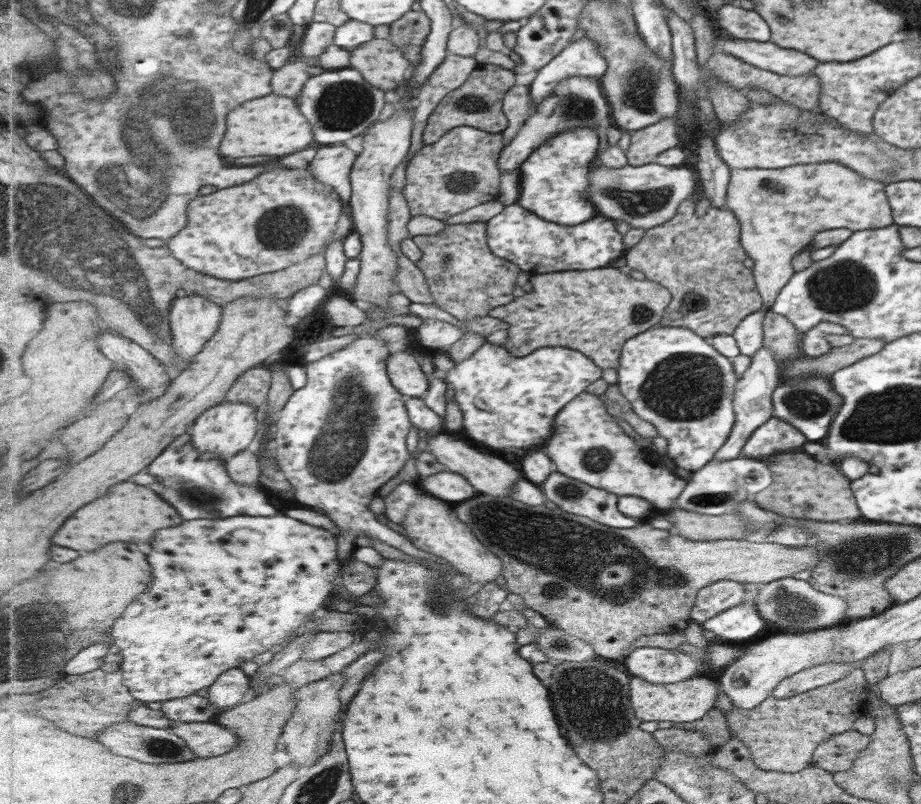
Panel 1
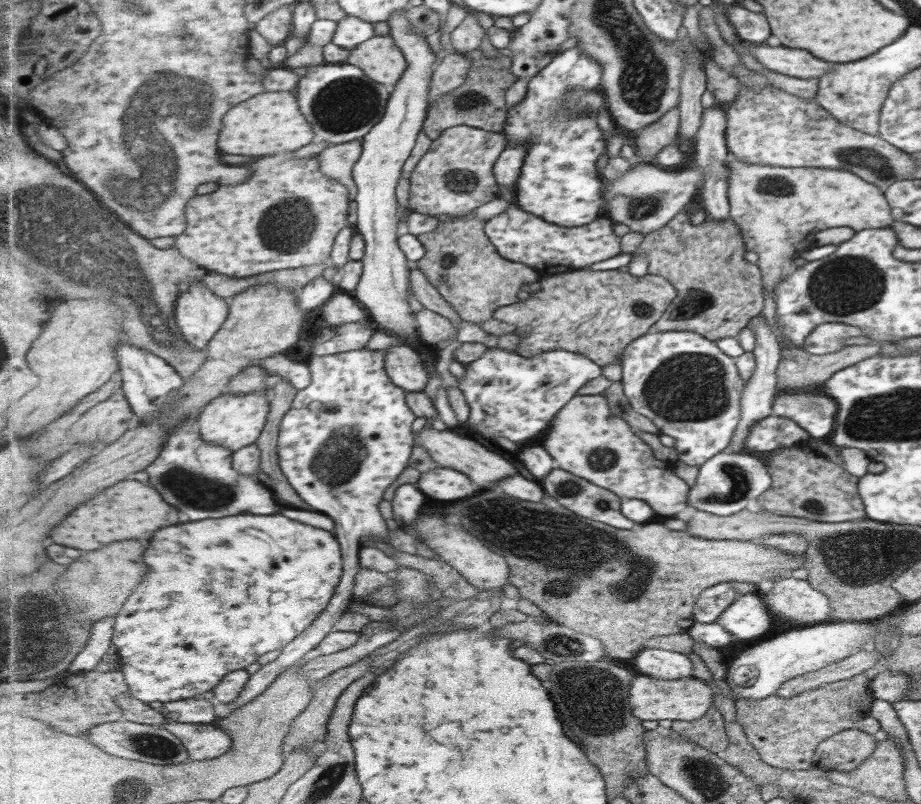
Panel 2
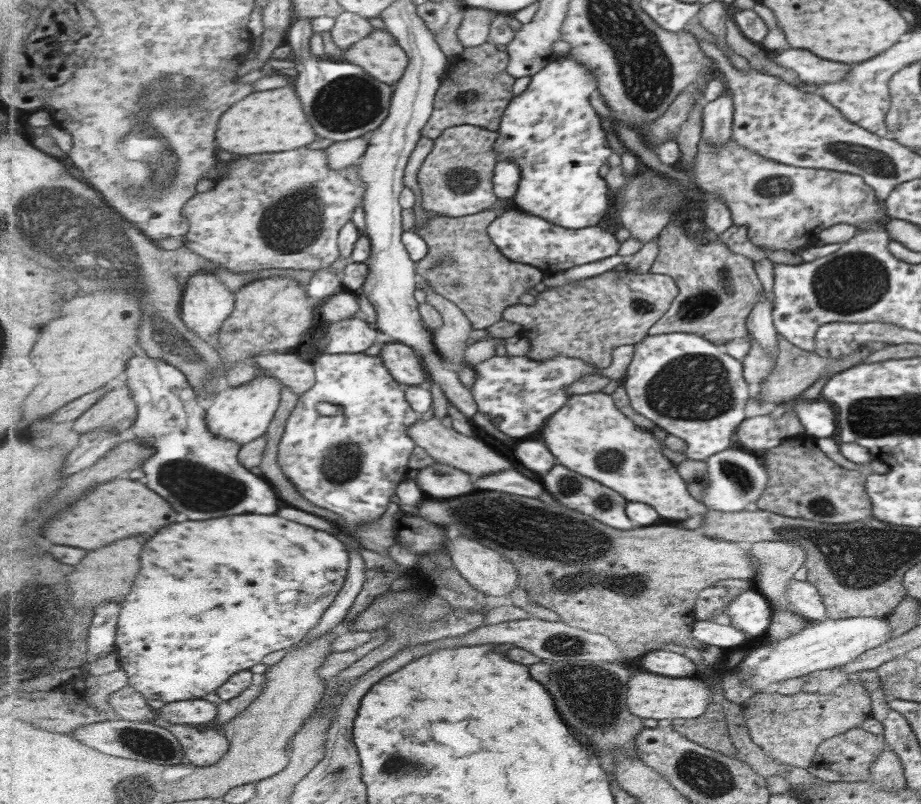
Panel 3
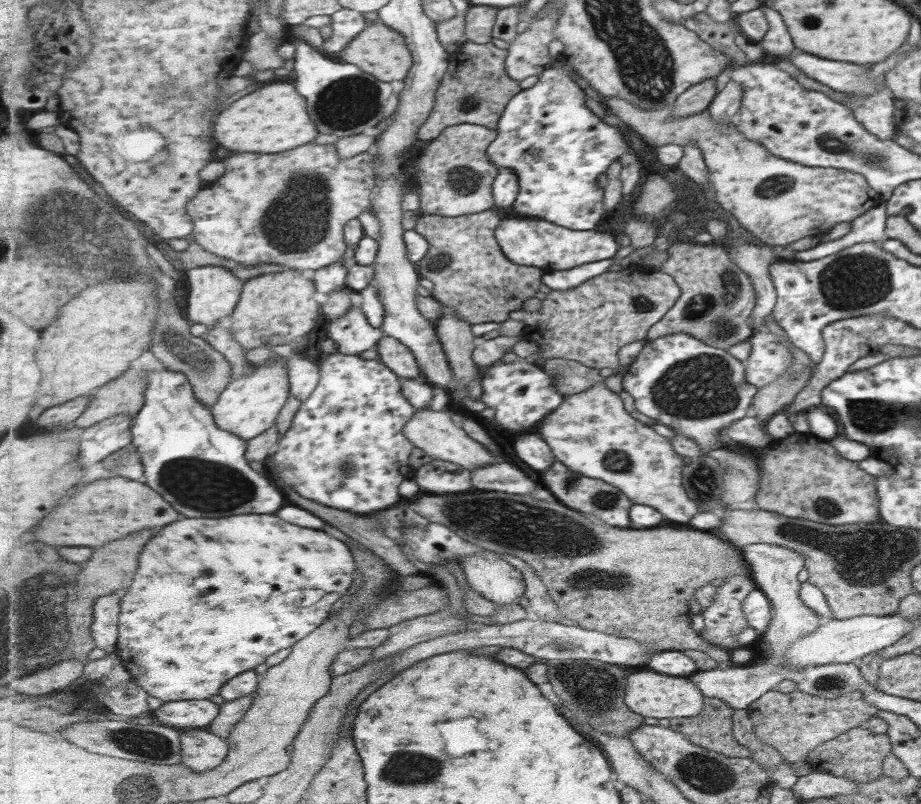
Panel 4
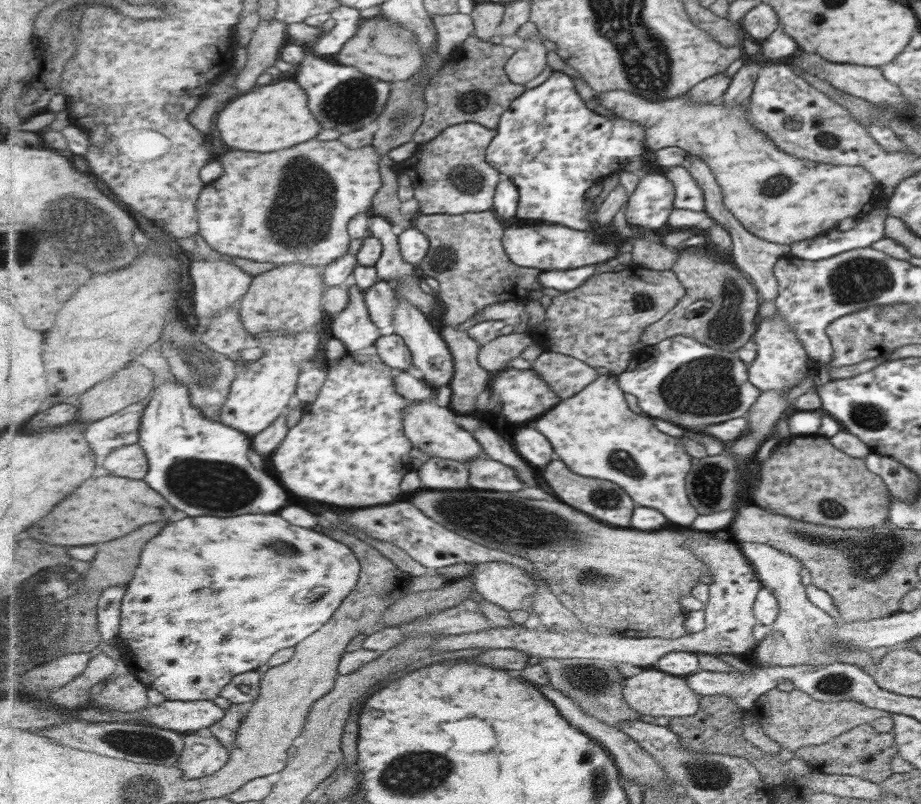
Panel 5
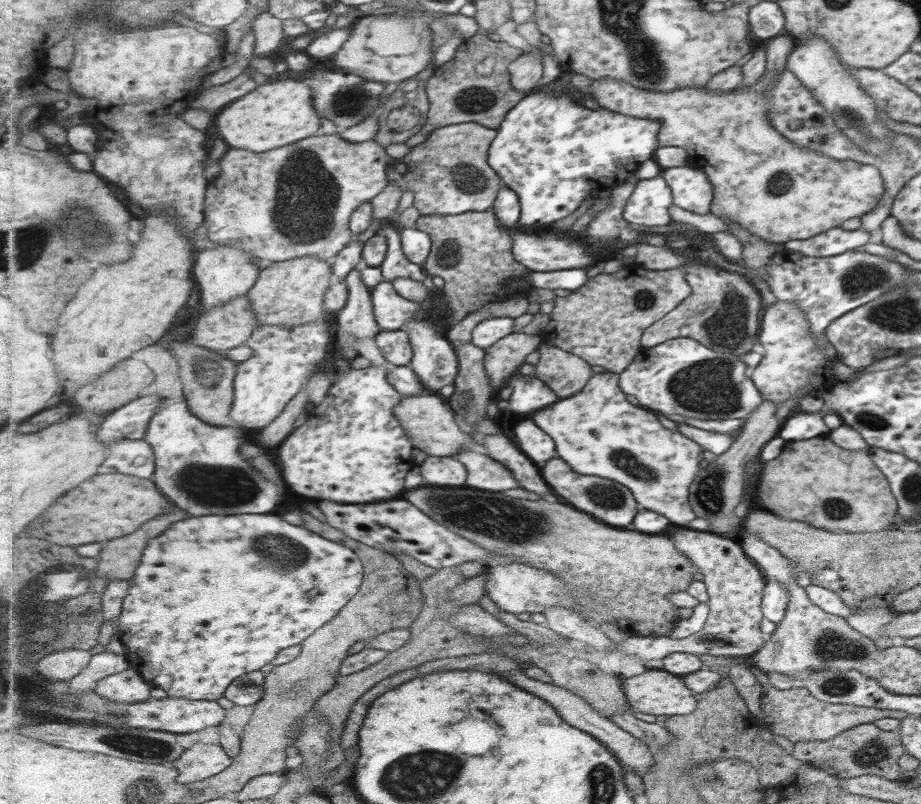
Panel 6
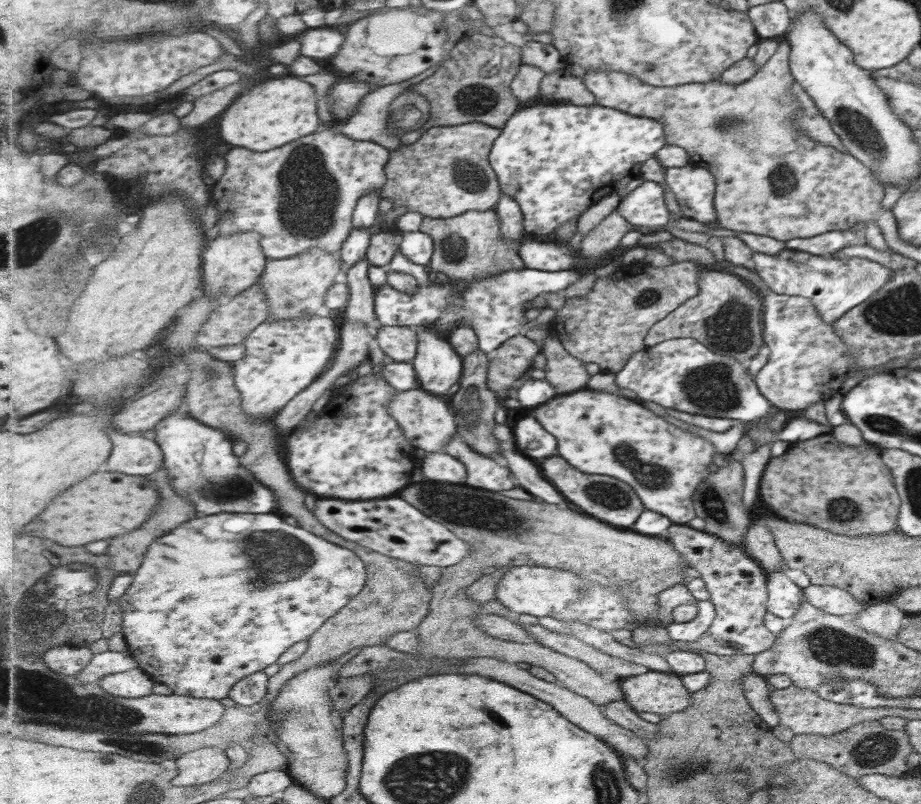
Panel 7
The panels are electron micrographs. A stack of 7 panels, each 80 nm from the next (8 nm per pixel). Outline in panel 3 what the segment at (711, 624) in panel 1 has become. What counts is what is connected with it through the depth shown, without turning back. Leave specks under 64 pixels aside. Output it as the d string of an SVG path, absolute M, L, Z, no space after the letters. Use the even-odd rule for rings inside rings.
M754 588L738 593L728 604L726 609L728 625L741 631L745 637L757 637L766 633L770 624L770 606L766 598Z

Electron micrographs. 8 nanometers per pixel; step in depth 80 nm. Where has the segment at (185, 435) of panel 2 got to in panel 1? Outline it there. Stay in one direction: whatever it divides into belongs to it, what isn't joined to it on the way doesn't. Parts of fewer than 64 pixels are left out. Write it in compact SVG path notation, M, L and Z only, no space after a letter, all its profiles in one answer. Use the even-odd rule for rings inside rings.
M187 432L162 449L147 471L164 487L163 498L167 498L167 502L179 511L186 521L216 520L239 514L275 516L277 508L269 502L265 492L236 483L227 470L227 463L219 453L200 451L194 445L190 432Z

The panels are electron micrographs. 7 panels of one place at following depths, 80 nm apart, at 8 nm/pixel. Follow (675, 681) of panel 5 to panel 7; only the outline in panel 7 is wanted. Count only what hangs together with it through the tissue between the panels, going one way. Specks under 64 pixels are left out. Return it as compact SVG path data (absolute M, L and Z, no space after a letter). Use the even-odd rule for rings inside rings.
M649 671L639 676L633 676L621 680L622 689L625 693L625 700L637 712L653 712L657 715L668 714L671 712L684 712L683 708L692 702L689 698L687 690L682 685L681 676L674 673L663 673L657 671Z

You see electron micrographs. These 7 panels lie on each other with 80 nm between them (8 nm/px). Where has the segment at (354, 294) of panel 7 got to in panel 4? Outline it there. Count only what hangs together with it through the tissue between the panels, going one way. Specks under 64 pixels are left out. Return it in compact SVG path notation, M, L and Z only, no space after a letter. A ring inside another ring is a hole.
M358 302L342 317L329 322L327 337L335 342L337 352L348 355L359 355L373 346L385 336L380 328L373 326L365 311Z

